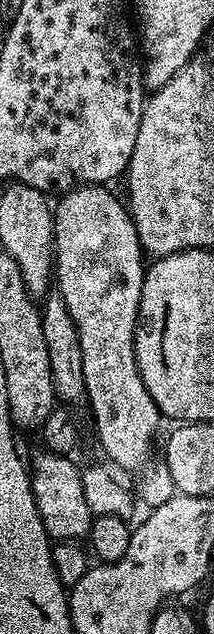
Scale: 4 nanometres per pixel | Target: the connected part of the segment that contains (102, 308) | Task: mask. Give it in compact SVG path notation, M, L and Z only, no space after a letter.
M80 184L69 190L63 191L62 201L53 205L54 214L54 275L56 281L56 292L64 298L64 306L68 306L68 314L72 314L72 322L76 324L76 334L80 336L80 354L84 354L84 386L86 387L85 403L90 404L90 412L94 415L94 432L98 435L98 444L102 447L102 452L118 468L141 468L151 459L150 443L154 440L154 435L158 432L158 420L160 413L156 402L152 402L152 394L144 386L140 378L138 363L134 357L134 328L138 325L138 307L140 306L140 294L142 293L142 283L146 277L147 265L142 264L144 253L138 235L136 226L132 222L127 205L121 199L118 200L109 192L109 187L100 184Z

